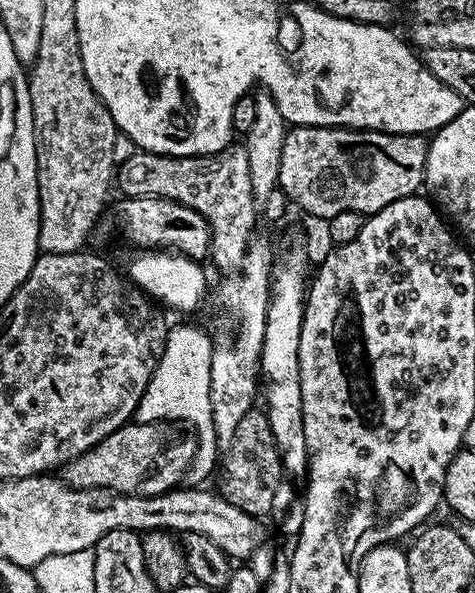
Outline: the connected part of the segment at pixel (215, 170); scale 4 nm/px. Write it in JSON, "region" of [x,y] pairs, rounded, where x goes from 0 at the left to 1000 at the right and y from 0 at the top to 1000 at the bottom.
{"region":[[[484,243],[469,248],[461,256],[451,260],[421,260],[419,263],[385,263],[371,266],[358,260],[322,260],[316,253],[288,253],[280,263],[274,263],[259,275],[248,278],[242,287],[242,314],[257,322],[253,324],[267,334],[349,334],[352,337],[368,337],[377,344],[394,344],[394,351],[411,351],[411,358],[419,358],[419,364],[427,364],[427,371],[436,371],[440,388],[448,393],[444,398],[444,418],[440,420],[440,435],[465,455],[482,455],[474,459],[497,459],[507,454],[507,447],[516,442],[516,427],[524,417],[528,403],[535,400],[533,379],[545,374],[545,342],[533,336],[528,324],[528,288],[520,283],[520,256],[514,245]]]}

